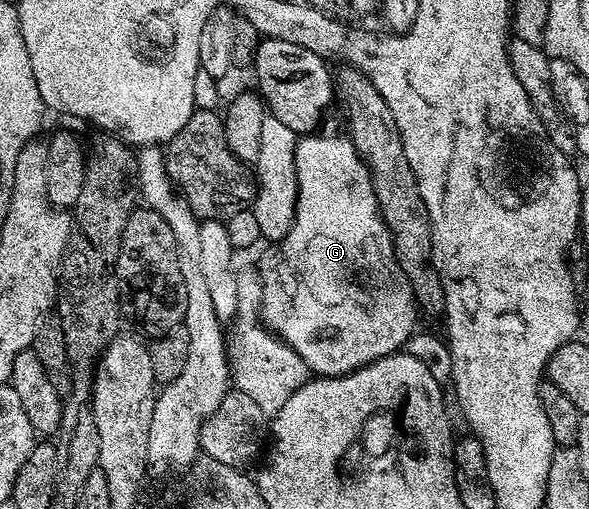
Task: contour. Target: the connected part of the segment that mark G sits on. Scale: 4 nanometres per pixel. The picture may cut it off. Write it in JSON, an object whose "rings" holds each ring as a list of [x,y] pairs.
{"rings":[[[306,135],[294,146],[294,166],[298,172],[298,203],[294,207],[294,222],[286,236],[281,241],[271,244],[262,256],[262,324],[267,326],[281,341],[286,341],[300,359],[310,368],[311,374],[323,377],[340,377],[344,373],[354,373],[357,369],[371,365],[389,353],[399,352],[408,340],[416,332],[420,310],[414,303],[412,287],[400,271],[398,260],[394,254],[394,245],[390,242],[390,231],[382,219],[382,213],[378,209],[378,200],[374,194],[374,184],[370,178],[368,167],[362,161],[362,156],[356,151],[354,142],[349,136],[342,137],[314,137],[318,135]]]}

